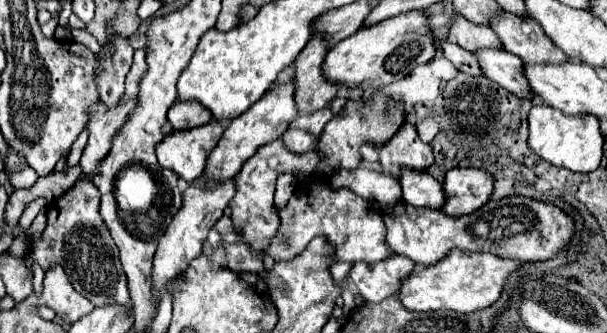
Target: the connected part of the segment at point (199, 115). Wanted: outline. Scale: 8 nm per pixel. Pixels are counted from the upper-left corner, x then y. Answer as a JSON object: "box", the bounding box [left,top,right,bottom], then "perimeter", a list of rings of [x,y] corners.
{"box":[169,100,213,130],"perimeter":[[[191,100],[189,104],[181,104],[175,102],[169,110],[169,122],[173,126],[173,130],[189,130],[195,126],[205,126],[213,120],[213,114],[205,108],[201,108],[201,104],[197,104],[195,100]]]}

